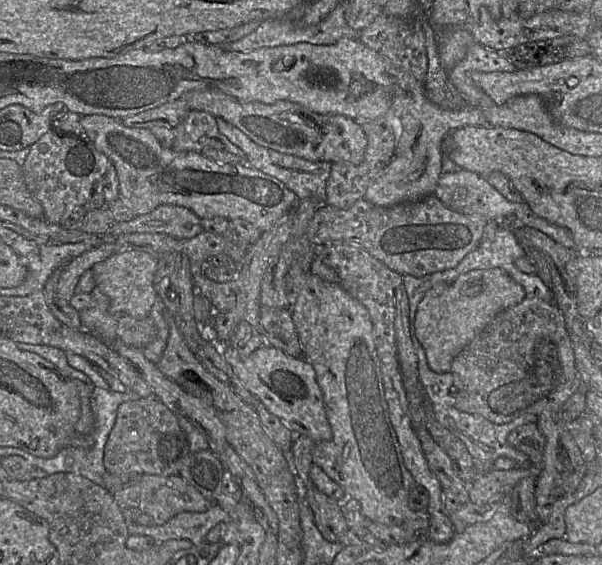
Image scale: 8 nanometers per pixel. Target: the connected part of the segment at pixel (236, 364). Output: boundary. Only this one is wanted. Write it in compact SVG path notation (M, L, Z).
M227 342L223 343L221 353L245 388L294 433L306 435L315 443L332 438L332 429L327 419L324 397L317 382L315 369L304 356L293 357L267 343L249 355L242 355Z

